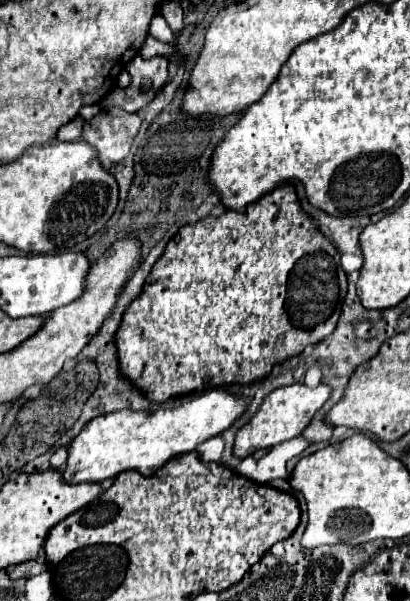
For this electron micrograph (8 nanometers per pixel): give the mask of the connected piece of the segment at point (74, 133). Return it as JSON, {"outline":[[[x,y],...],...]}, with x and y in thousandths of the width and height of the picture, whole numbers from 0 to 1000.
{"outline":[[[188,193],[173,203],[163,203],[163,210],[144,213],[139,233],[149,233],[149,236],[188,236],[198,230],[198,216],[202,216],[202,196]]]}

